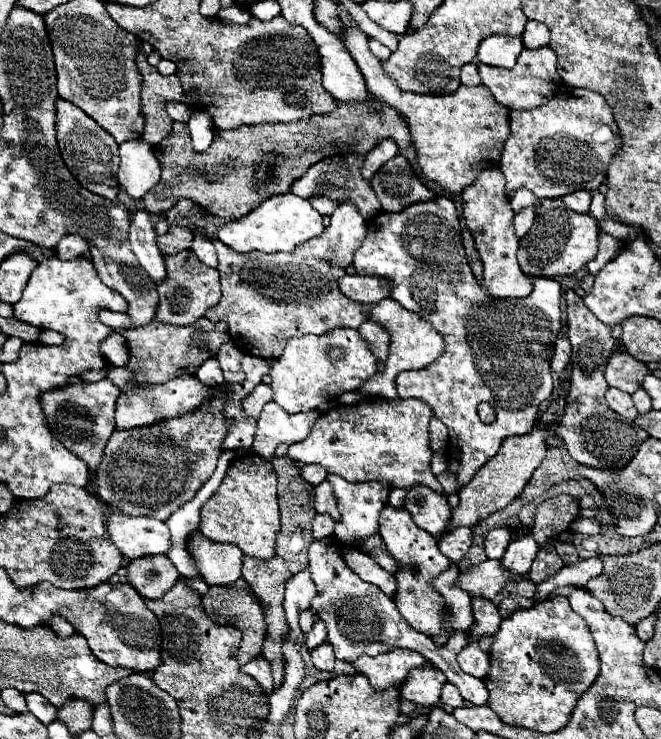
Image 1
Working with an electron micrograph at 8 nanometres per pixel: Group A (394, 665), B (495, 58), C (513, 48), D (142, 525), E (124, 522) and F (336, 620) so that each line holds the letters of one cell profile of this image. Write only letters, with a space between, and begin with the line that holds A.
A
B C
D E
F

